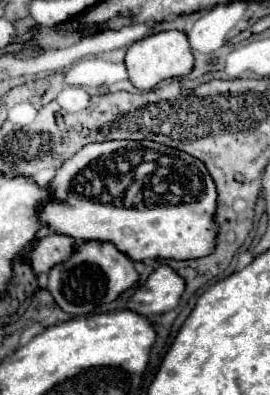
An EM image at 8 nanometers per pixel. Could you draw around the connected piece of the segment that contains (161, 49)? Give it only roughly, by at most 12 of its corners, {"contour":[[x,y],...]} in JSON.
{"contour":[[161,31],[133,43],[125,65],[131,83],[149,91],[189,75],[185,33]]}

